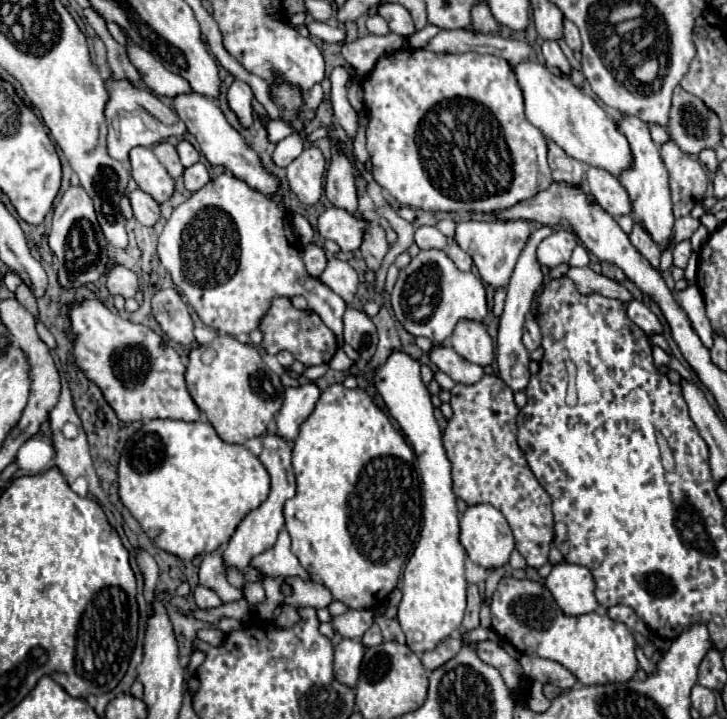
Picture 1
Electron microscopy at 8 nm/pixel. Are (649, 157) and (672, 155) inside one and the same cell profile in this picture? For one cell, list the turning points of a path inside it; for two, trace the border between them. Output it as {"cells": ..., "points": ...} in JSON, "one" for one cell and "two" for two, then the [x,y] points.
{"cells":"two","points":[[660,146],[660,154],[663,158],[665,167],[668,171],[668,180],[670,185],[670,192],[672,195],[672,210],[674,218],[676,218]]}

